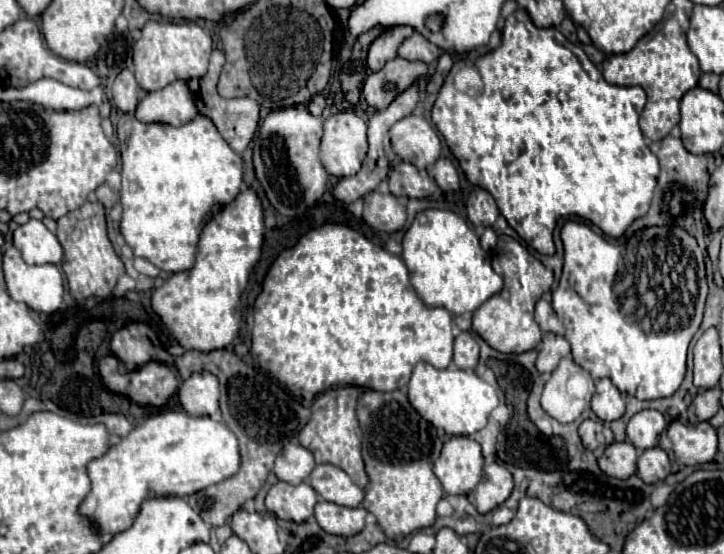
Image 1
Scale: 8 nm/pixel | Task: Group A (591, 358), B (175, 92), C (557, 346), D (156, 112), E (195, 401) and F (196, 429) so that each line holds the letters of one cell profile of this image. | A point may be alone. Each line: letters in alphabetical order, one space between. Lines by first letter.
A
B D
C
E
F

